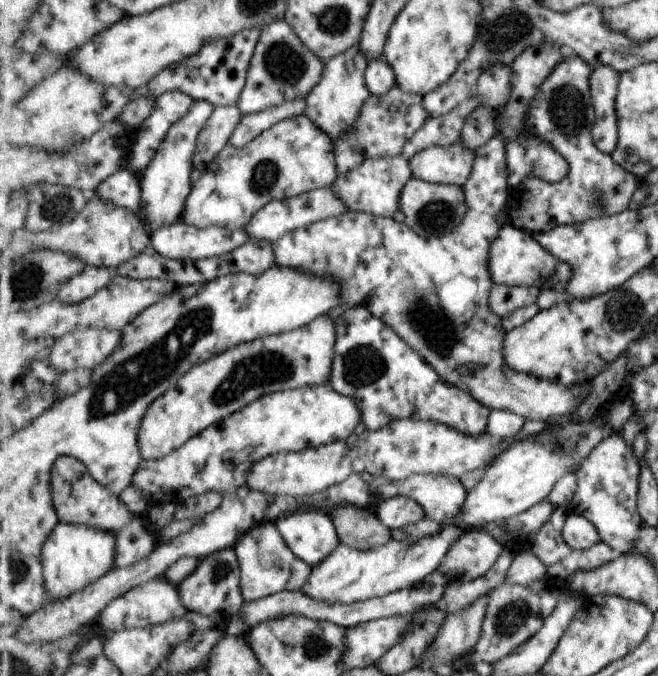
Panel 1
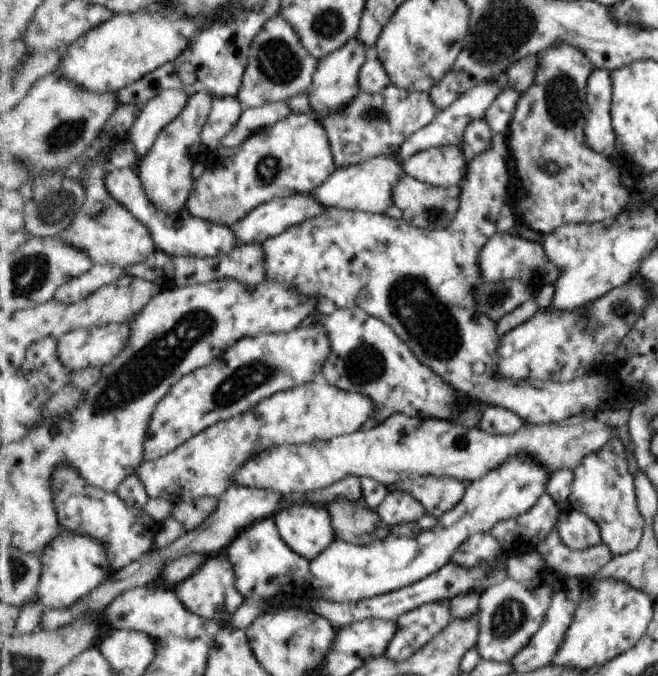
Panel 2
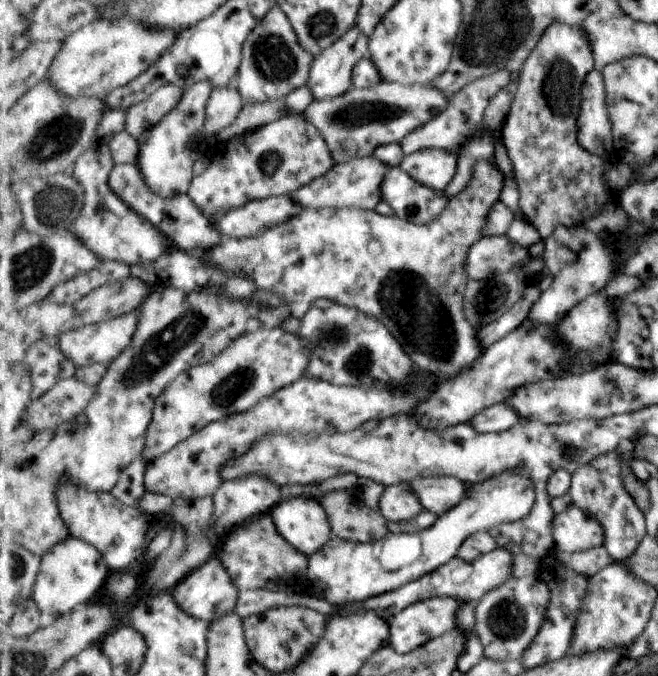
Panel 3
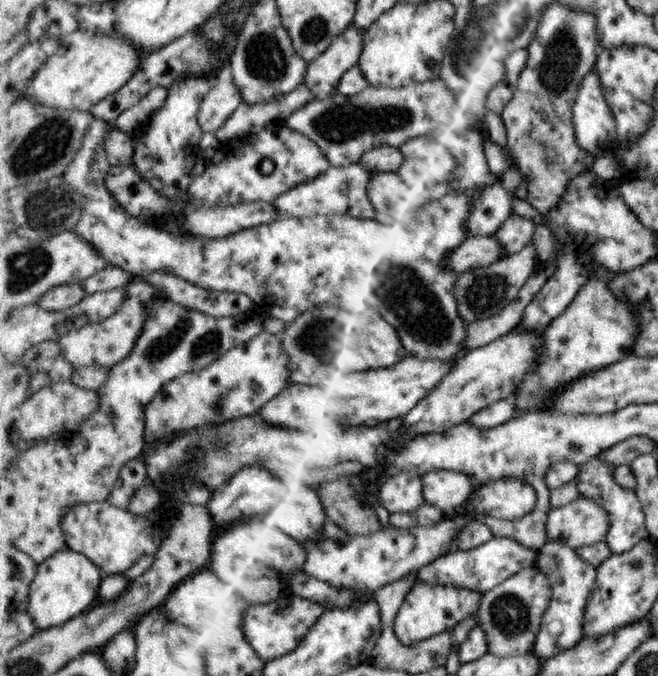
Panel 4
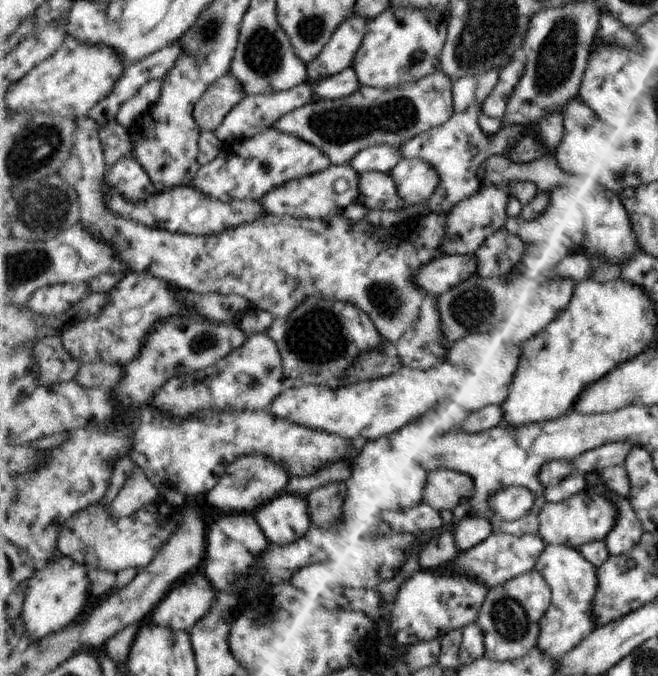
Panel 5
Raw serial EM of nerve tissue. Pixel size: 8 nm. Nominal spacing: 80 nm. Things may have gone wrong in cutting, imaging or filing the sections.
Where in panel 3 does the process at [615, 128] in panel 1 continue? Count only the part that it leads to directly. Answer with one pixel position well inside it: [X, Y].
[596, 128]

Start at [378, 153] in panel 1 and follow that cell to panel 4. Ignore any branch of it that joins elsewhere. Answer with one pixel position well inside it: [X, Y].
[346, 127]

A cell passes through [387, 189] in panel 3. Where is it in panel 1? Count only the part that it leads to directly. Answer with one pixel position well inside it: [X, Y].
[433, 210]

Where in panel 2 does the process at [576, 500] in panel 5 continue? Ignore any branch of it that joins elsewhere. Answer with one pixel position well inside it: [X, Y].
[578, 530]

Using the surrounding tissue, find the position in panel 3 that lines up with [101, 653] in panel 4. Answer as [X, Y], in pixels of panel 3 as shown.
[104, 647]

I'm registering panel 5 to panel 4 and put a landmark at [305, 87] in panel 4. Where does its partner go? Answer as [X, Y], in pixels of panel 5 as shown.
[304, 87]

